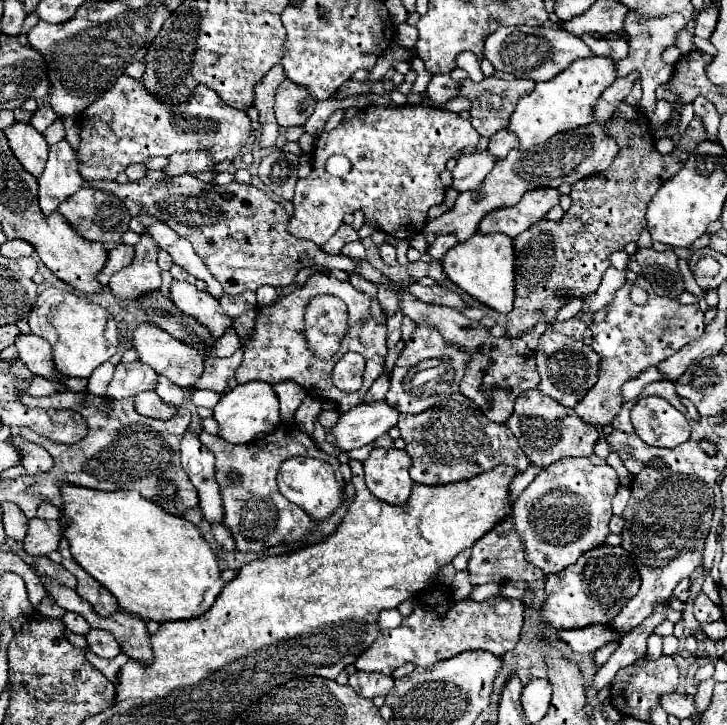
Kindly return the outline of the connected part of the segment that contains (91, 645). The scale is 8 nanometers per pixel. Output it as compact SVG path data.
M90 630L86 640L88 650L100 658L116 658L120 654L120 646L116 646L116 640L106 630Z

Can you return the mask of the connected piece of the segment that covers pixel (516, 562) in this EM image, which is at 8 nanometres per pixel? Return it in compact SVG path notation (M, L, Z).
M508 516L502 524L496 524L484 538L480 538L472 546L472 556L468 562L468 574L470 574L472 586L480 586L480 584L488 584L488 582L502 584L506 580L534 582L534 580L544 578L544 572L536 570L536 566L532 566L530 562L524 560L524 550L520 544L520 536L516 534L516 530L512 526L512 516Z

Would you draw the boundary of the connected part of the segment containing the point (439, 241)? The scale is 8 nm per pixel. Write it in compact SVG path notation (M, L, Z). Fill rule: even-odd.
M442 234L442 236L438 236L438 238L432 242L432 246L428 248L428 254L430 254L434 260L438 260L438 258L442 258L452 246L456 246L456 244L458 244L458 240L456 240L454 234Z

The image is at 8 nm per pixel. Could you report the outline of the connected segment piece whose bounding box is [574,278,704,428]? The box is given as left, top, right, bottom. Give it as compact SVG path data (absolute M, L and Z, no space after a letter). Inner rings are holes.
M638 278L634 282L626 282L624 288L616 292L616 298L608 306L608 314L602 322L596 322L592 326L594 342L592 348L600 356L600 370L596 384L586 392L586 396L576 404L578 416L596 428L604 428L610 424L622 410L624 398L622 398L622 384L636 378L640 372L644 372L648 366L658 366L668 356L676 354L680 348L684 348L688 342L700 338L704 332L704 312L698 304L682 304L678 300L668 300L658 294L654 294L648 280ZM632 286L640 286L648 294L648 302L644 306L636 306L630 300Z

